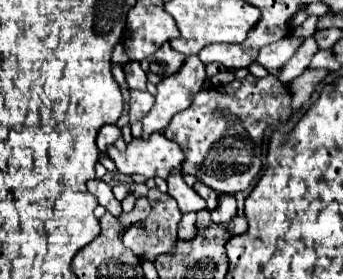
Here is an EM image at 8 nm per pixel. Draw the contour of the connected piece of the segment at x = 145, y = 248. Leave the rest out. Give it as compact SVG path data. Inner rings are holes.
M156 187L150 189L148 201L152 211L144 223L132 225L124 233L124 245L144 261L154 261L158 255L174 253L176 225L182 217L176 207L176 199L168 193L160 193Z

